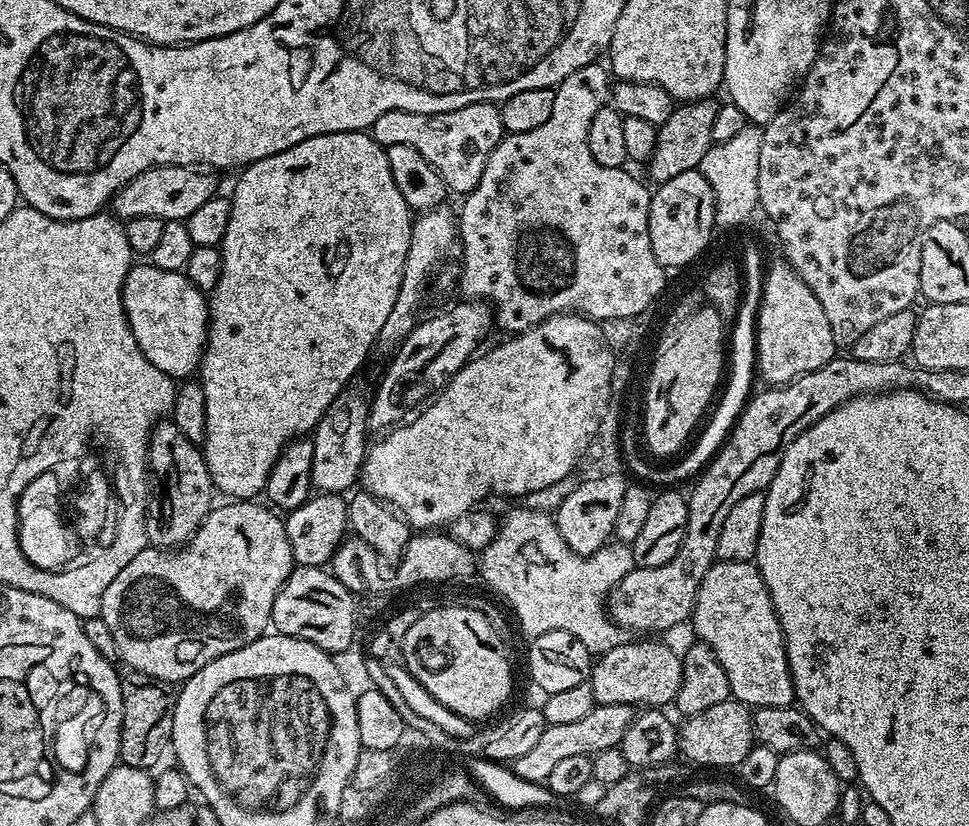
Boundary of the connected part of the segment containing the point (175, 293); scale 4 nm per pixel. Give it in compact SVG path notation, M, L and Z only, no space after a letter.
M151 262L133 263L122 286L122 302L128 325L136 339L136 347L146 354L150 362L154 362L154 366L158 366L158 370L173 378L188 378L199 369L204 343L208 341L208 301L205 293L200 292L198 286L194 286L194 282L190 282L183 272L158 270L158 266Z

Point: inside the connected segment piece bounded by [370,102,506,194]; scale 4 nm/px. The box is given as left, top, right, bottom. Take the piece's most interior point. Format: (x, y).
(457, 143)

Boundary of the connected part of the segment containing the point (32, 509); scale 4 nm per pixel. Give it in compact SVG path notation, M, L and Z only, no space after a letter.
M55 471L38 474L38 478L34 478L26 490L22 490L18 502L18 542L22 554L26 554L26 558L38 566L38 570L62 572L73 567L81 556L77 529L64 521L64 512L60 509L60 480L56 475Z

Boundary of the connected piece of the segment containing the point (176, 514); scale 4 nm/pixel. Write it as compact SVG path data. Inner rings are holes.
M164 418L153 427L149 438L147 478L150 485L146 538L154 548L172 550L187 544L214 507L214 489L204 453L178 430L176 423Z

